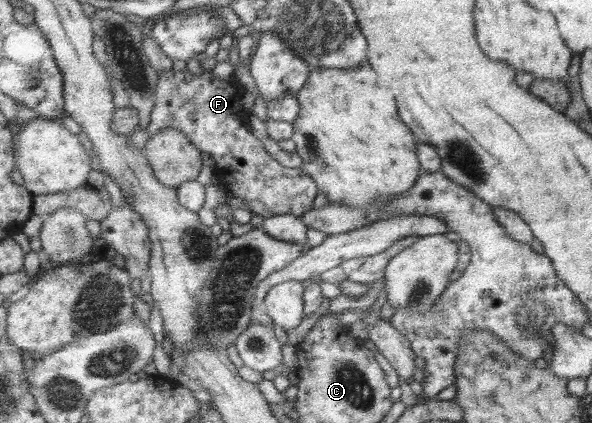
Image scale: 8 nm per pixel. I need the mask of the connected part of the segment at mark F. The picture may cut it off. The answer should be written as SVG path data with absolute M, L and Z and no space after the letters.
M169 68L166 72L159 73L156 103L148 130L150 134L156 134L164 128L180 130L192 144L202 152L211 155L216 167L226 171L229 190L236 196L240 196L250 206L251 211L262 216L264 220L290 213L302 217L305 212L312 210L314 200L319 193L319 184L312 176L308 176L302 167L284 166L267 151L253 131L254 128L249 121L251 114L242 108L242 98L246 92L247 89L242 84L231 79L227 81L216 79L210 71L196 75L187 71L186 68L183 71Z

